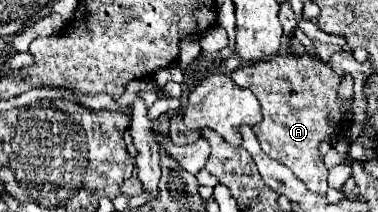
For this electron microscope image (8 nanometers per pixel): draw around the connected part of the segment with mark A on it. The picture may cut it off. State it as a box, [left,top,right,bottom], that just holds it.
[230,52,354,194]

